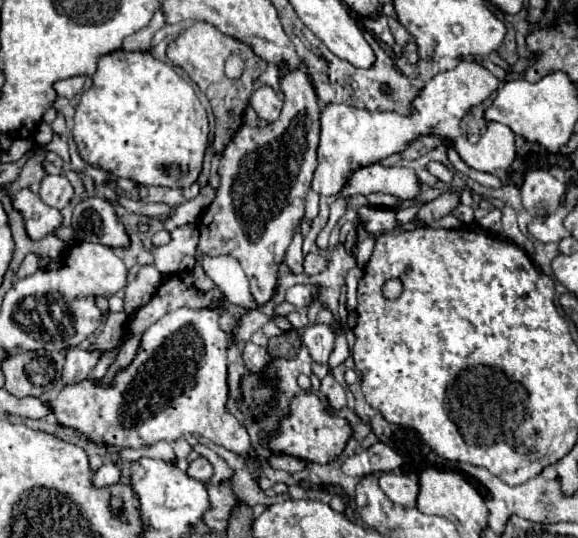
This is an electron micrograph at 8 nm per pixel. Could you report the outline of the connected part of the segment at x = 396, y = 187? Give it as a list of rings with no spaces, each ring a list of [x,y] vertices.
[[[370,164],[350,174],[348,184],[344,186],[344,196],[358,196],[358,194],[372,194],[384,192],[392,194],[400,200],[412,200],[420,194],[420,180],[414,170],[402,166],[382,166]]]

